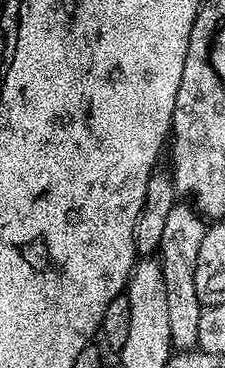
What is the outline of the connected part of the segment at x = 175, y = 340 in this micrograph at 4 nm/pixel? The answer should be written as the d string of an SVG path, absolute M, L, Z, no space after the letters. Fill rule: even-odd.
M176 203L169 211L157 256L165 283L165 307L169 315L172 346L179 351L191 351L197 346L197 323L204 310L197 299L197 251L201 251L209 225L190 204L183 204Z

